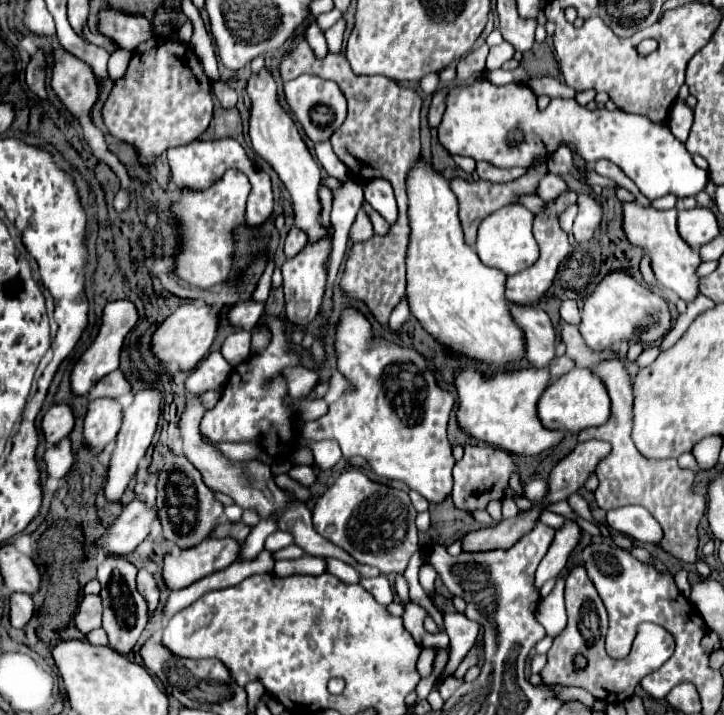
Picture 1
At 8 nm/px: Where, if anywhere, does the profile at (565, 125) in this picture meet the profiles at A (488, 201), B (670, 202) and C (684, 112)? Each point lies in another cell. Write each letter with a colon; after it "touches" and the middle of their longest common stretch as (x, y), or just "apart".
A: touches (535, 158)
B: touches (667, 194)
C: touches (674, 135)

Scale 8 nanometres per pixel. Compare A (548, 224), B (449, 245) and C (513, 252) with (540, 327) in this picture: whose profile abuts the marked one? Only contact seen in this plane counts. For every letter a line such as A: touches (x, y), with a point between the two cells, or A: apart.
A: touches (522, 305)
B: touches (517, 326)
C: apart

